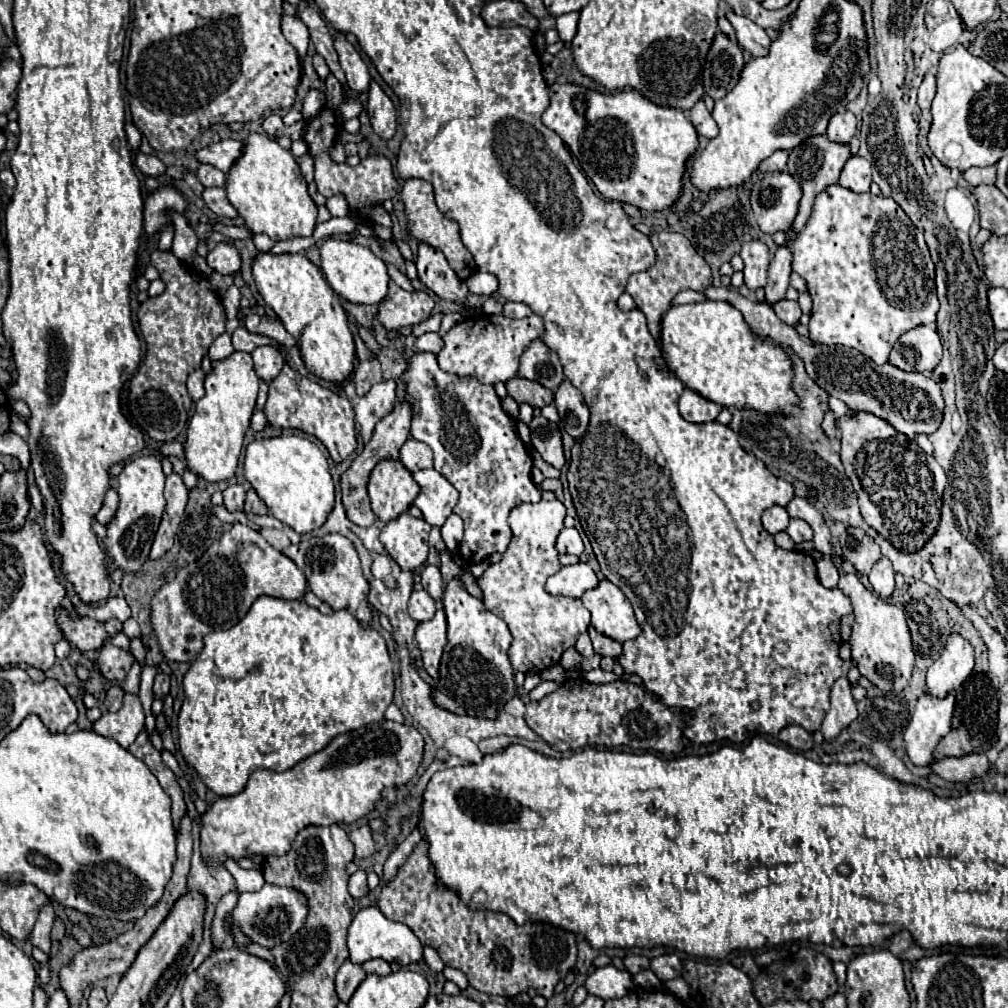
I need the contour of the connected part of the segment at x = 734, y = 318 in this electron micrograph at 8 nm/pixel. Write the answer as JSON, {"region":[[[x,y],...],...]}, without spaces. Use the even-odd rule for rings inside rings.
{"region":[[[704,301],[694,305],[674,305],[662,319],[662,357],[670,371],[692,391],[698,391],[706,399],[736,409],[754,409],[766,415],[778,415],[786,407],[800,403],[800,397],[792,389],[794,367],[788,353],[780,345],[772,345],[752,333],[744,315],[722,301]]]}

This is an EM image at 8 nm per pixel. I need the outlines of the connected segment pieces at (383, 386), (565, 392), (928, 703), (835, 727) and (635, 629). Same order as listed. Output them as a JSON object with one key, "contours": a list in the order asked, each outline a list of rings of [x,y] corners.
{"contours":[[[[382,381],[382,383],[374,385],[366,395],[356,395],[352,383],[348,383],[348,387],[344,387],[344,391],[346,391],[348,401],[354,407],[356,423],[360,425],[360,435],[366,445],[374,433],[376,423],[382,417],[386,417],[394,407],[396,381]]],[[[564,379],[554,393],[554,405],[562,417],[564,429],[574,439],[578,439],[586,431],[588,419],[590,419],[590,413],[582,399],[582,393],[568,379]]],[[[954,693],[946,699],[922,695],[904,731],[904,747],[914,765],[930,765],[938,741],[948,735],[954,707]]],[[[840,677],[834,683],[832,693],[830,693],[830,703],[832,703],[832,707],[826,713],[822,729],[820,729],[826,741],[836,739],[840,735],[840,731],[844,731],[858,717],[856,701],[852,697],[852,689],[850,689],[850,683],[846,677]]],[[[608,579],[600,581],[600,585],[596,589],[586,591],[586,595],[582,595],[582,603],[590,611],[592,627],[598,633],[602,633],[618,643],[636,639],[642,633],[640,625],[636,623],[630,601]]]]}

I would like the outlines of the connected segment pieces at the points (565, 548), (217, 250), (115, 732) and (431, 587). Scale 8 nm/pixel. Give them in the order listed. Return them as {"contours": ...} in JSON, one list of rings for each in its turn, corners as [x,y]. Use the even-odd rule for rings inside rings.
{"contours":[[[[572,527],[572,529],[562,529],[560,535],[558,535],[558,543],[556,543],[556,549],[560,553],[572,553],[572,555],[582,555],[584,551],[584,543],[578,535],[578,531]]],[[[218,243],[212,251],[208,251],[206,261],[218,273],[230,275],[240,269],[240,251],[232,243]]],[[[126,693],[124,705],[116,713],[104,713],[98,721],[94,721],[94,731],[114,739],[120,747],[128,749],[140,729],[144,727],[144,711],[138,695]]],[[[426,565],[422,569],[422,587],[428,591],[428,595],[440,603],[442,601],[442,595],[444,595],[444,581],[442,581],[442,575],[440,575],[440,569],[434,567],[434,565]]]]}

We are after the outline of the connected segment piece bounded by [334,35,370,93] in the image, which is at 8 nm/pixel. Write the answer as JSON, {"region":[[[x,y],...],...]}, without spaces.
{"region":[[[338,35],[334,39],[334,47],[338,51],[340,65],[342,65],[344,73],[346,73],[348,87],[352,91],[358,91],[358,93],[368,91],[368,87],[370,87],[370,73],[368,73],[366,63],[362,61],[360,53],[354,49],[354,45],[350,45],[344,35]]]}

